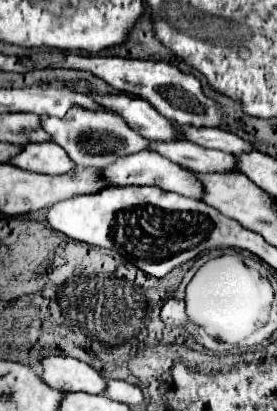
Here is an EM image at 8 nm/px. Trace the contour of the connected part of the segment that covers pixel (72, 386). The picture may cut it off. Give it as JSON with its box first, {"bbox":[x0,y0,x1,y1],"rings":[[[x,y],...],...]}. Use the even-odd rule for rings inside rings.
{"bbox":[42,356,106,394],"rings":[[[50,356],[42,360],[42,380],[62,392],[86,392],[104,394],[106,380],[86,362],[70,356]]]}

